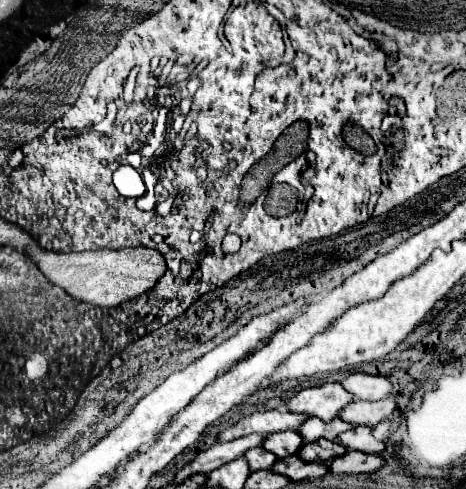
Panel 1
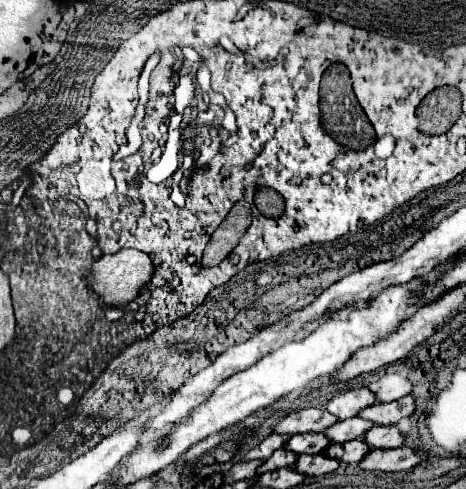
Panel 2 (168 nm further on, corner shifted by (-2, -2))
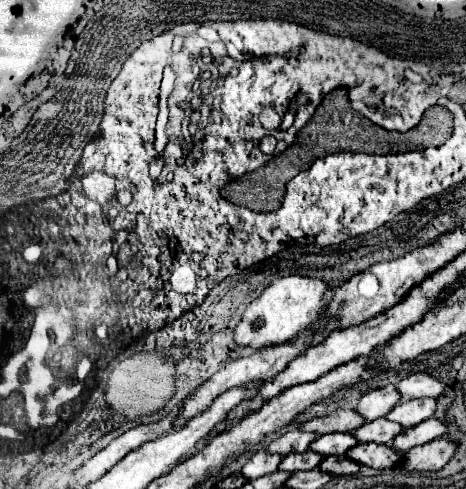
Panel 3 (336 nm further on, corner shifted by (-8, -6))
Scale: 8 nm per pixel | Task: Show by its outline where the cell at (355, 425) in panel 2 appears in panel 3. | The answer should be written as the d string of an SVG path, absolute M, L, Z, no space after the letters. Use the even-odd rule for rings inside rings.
M378 418L374 422L366 422L364 426L360 426L356 432L352 432L356 436L358 442L376 442L376 444L392 444L394 438L402 432L404 428L396 422L390 422L386 418Z

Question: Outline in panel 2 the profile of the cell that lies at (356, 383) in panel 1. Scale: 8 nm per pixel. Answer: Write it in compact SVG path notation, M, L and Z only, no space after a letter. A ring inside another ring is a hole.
M386 374L376 382L368 384L368 390L376 396L378 402L392 402L412 392L412 384L400 374Z

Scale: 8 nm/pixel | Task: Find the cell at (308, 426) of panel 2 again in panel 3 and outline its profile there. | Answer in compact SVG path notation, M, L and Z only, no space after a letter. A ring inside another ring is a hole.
M334 410L328 416L320 416L320 418L312 418L308 422L304 422L300 428L308 430L308 432L316 432L320 434L330 434L330 432L354 432L358 430L366 420L356 412L356 410Z

